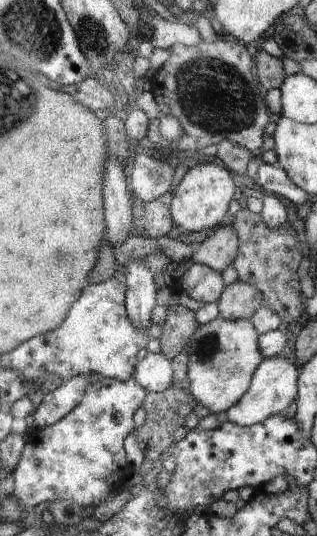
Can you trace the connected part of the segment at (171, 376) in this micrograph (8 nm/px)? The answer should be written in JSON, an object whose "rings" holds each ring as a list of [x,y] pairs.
{"rings":[[[164,353],[149,354],[139,363],[135,379],[148,393],[166,392],[175,381],[175,361]]]}

